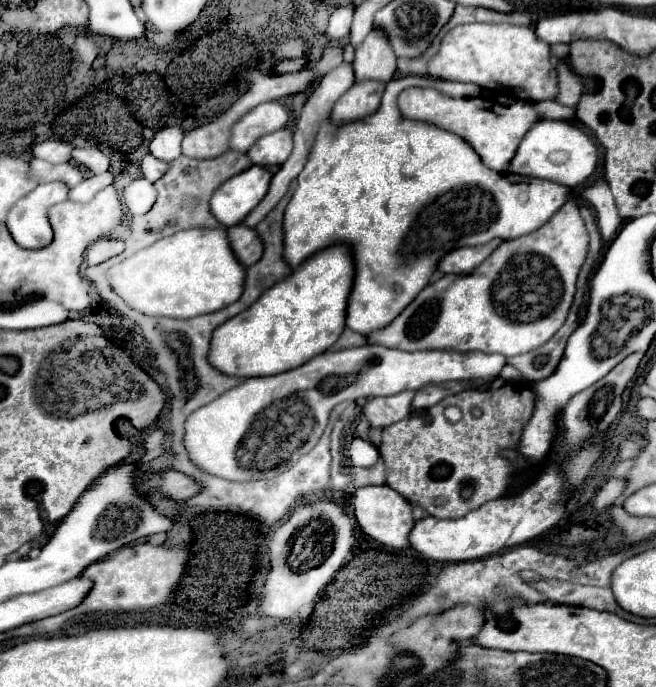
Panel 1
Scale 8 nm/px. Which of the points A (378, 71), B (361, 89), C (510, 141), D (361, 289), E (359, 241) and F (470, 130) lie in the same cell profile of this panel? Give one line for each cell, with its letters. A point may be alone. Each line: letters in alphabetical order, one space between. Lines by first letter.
A
B
C F
D E

